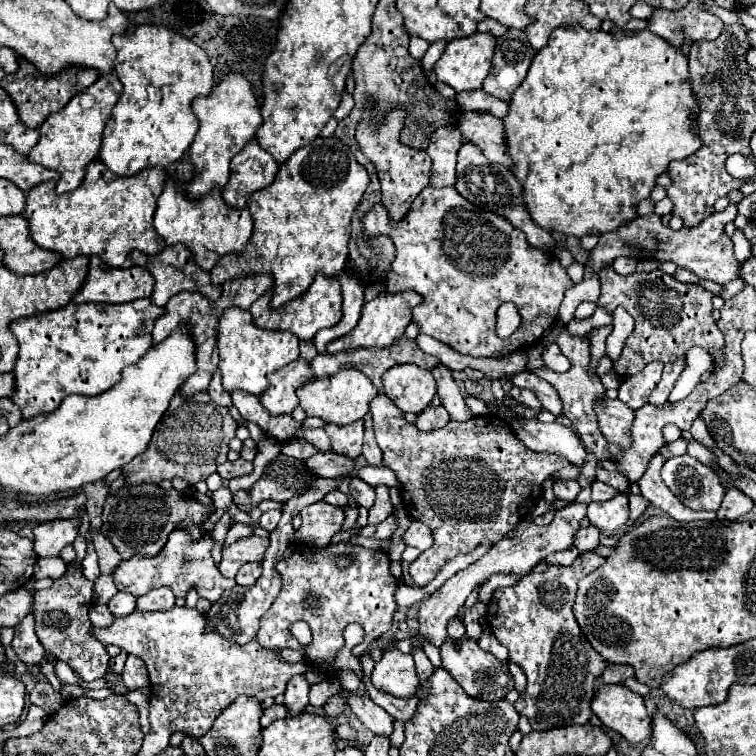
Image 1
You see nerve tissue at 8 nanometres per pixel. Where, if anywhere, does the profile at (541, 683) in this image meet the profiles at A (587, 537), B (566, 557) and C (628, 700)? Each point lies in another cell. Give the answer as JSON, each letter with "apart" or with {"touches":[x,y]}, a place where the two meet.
{"A":{"touches":[587,551]},"B":{"touches":[562,564]},"C":{"touches":[590,702]}}

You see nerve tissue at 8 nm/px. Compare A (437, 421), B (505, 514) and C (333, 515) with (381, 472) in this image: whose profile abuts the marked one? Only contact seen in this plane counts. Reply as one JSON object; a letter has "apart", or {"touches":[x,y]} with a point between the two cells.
{"A":"apart","B":{"touches":[392,473]},"C":"apart"}

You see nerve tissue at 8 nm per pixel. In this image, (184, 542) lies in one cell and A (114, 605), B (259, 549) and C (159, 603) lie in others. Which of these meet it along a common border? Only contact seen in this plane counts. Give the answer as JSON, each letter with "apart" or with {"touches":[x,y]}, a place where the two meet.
{"A":{"touches":[128,593]},"B":{"touches":[222,574]},"C":{"touches":[159,587]}}

